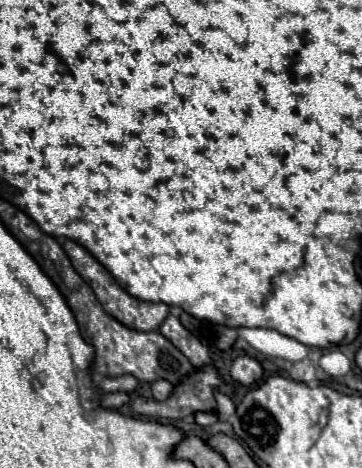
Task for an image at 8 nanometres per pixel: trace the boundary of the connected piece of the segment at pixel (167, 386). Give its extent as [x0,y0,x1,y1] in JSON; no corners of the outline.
[151,379,173,401]

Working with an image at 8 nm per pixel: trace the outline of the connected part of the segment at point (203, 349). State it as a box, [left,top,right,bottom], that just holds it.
[159,315,211,367]

